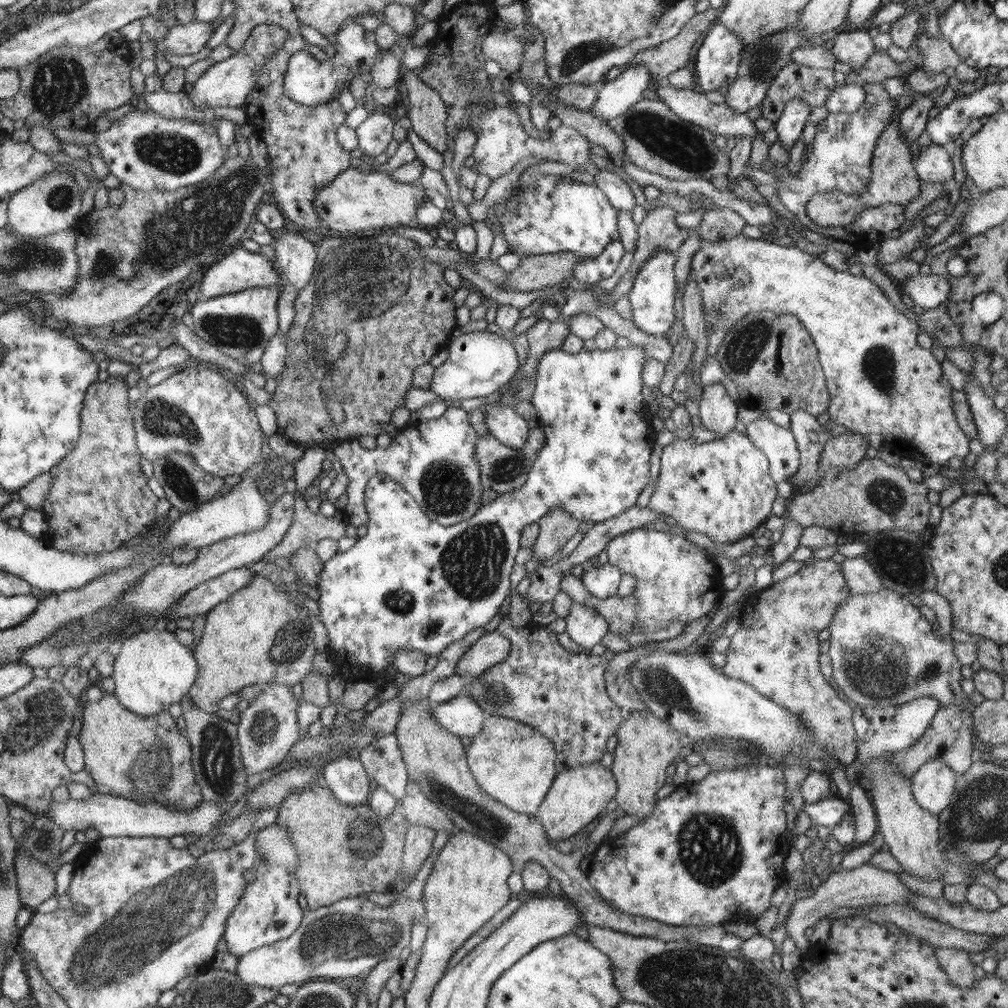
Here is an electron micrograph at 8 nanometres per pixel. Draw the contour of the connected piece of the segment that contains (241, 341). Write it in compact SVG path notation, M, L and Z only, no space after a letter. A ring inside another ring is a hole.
M272 284L224 294L222 297L210 298L206 301L198 300L190 310L194 333L202 340L216 346L216 349L223 354L246 366L260 363L270 338L274 338L274 334L279 330L277 313L279 296L280 288Z

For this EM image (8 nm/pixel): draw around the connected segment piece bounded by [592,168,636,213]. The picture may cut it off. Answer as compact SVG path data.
M602 168L592 177L594 184L602 190L614 208L632 213L636 206L636 198L626 181L620 179L616 173Z

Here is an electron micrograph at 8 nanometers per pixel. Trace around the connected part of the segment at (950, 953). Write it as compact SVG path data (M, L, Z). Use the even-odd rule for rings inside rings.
M938 947L935 948L935 955L938 965L952 985L971 990L975 982L971 953L956 948Z

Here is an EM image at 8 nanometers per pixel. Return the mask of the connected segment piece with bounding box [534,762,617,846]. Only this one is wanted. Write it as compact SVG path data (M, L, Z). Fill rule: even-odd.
M601 762L576 765L556 775L534 816L542 823L551 843L557 846L559 841L569 839L590 824L608 806L608 802L615 798L616 792L616 779L611 769L606 769Z

